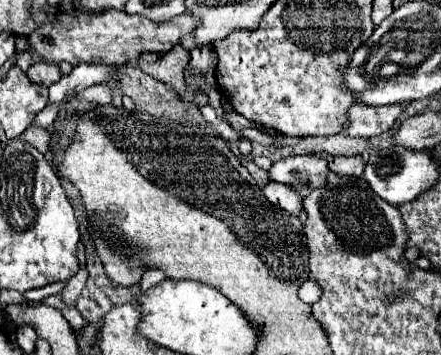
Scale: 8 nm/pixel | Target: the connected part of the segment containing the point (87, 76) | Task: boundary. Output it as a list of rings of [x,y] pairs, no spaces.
[[[77,65],[69,75],[63,75],[59,83],[49,87],[49,103],[67,101],[91,85],[107,83],[113,71],[115,67],[109,65]]]

